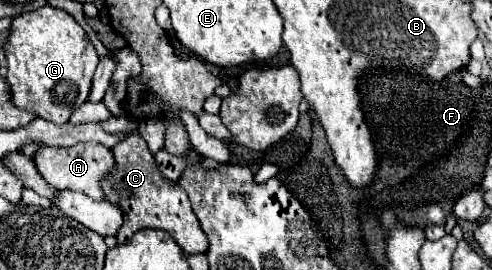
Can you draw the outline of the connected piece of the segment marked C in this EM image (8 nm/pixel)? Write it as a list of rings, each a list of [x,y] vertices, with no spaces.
[[[131,133],[111,151],[115,157],[115,167],[103,177],[101,191],[105,195],[105,201],[119,207],[127,217],[117,233],[119,243],[127,243],[137,231],[145,227],[155,227],[155,229],[165,229],[169,235],[173,235],[173,239],[185,253],[205,253],[207,237],[199,227],[199,219],[191,209],[187,193],[177,183],[171,183],[159,173],[155,159],[149,153],[141,135]]]

